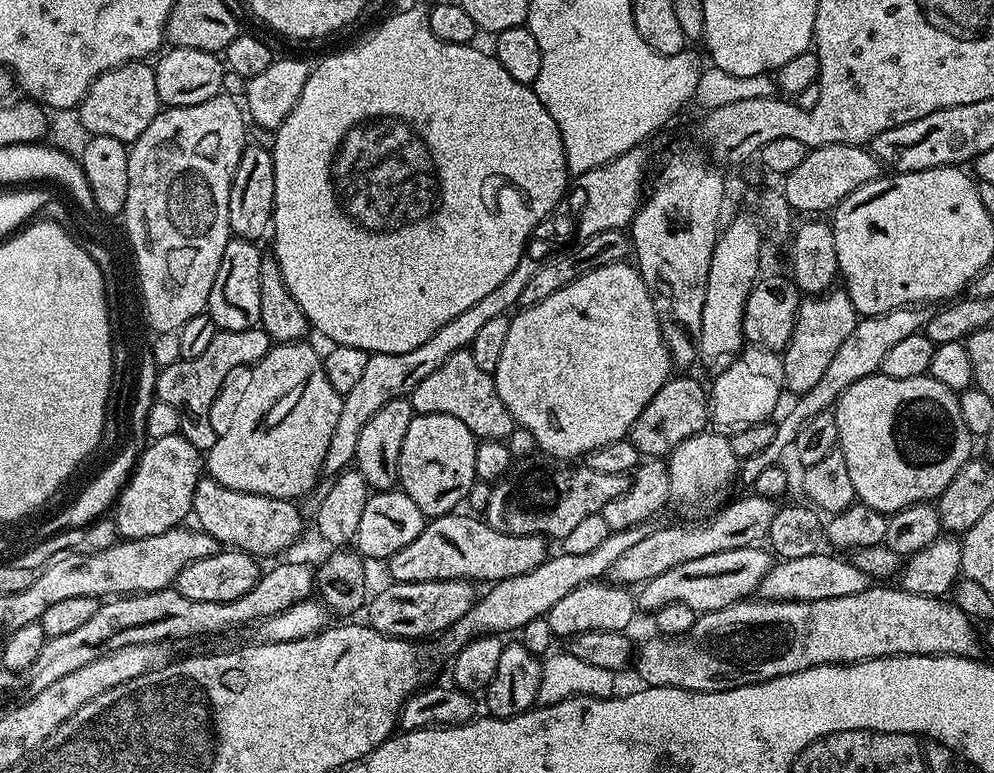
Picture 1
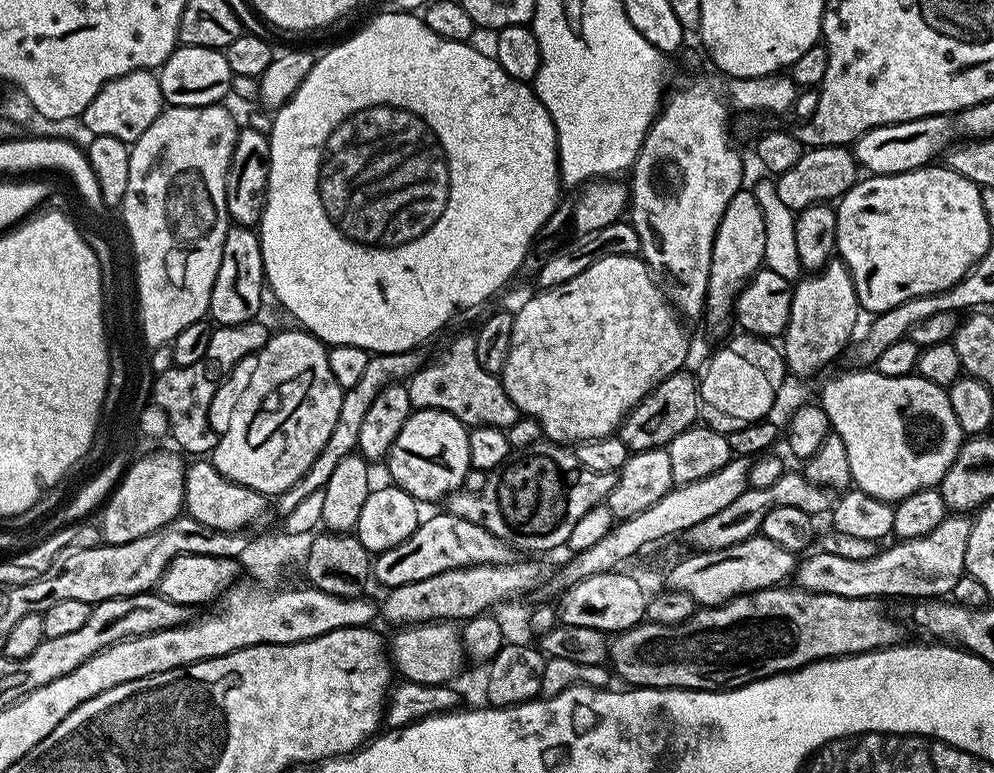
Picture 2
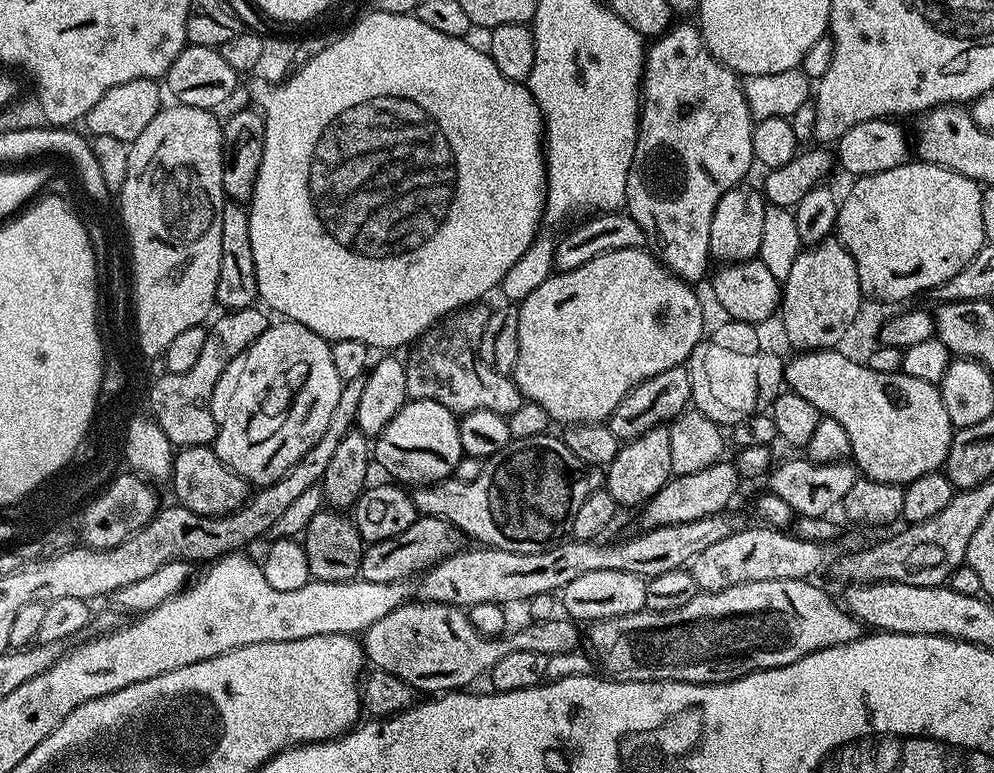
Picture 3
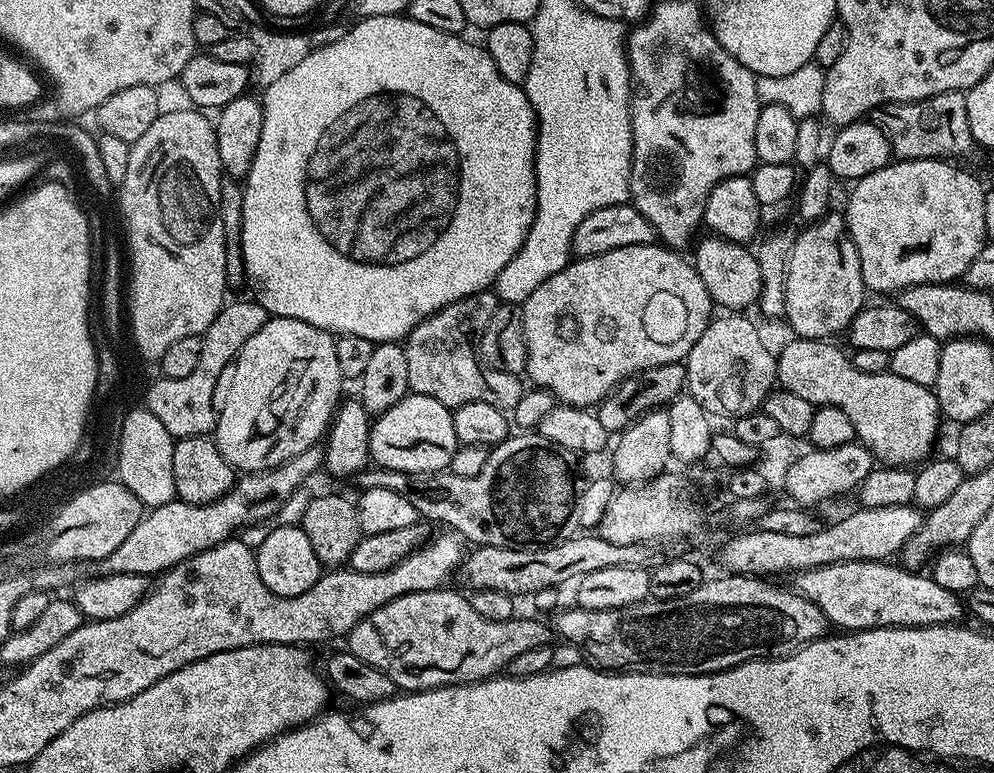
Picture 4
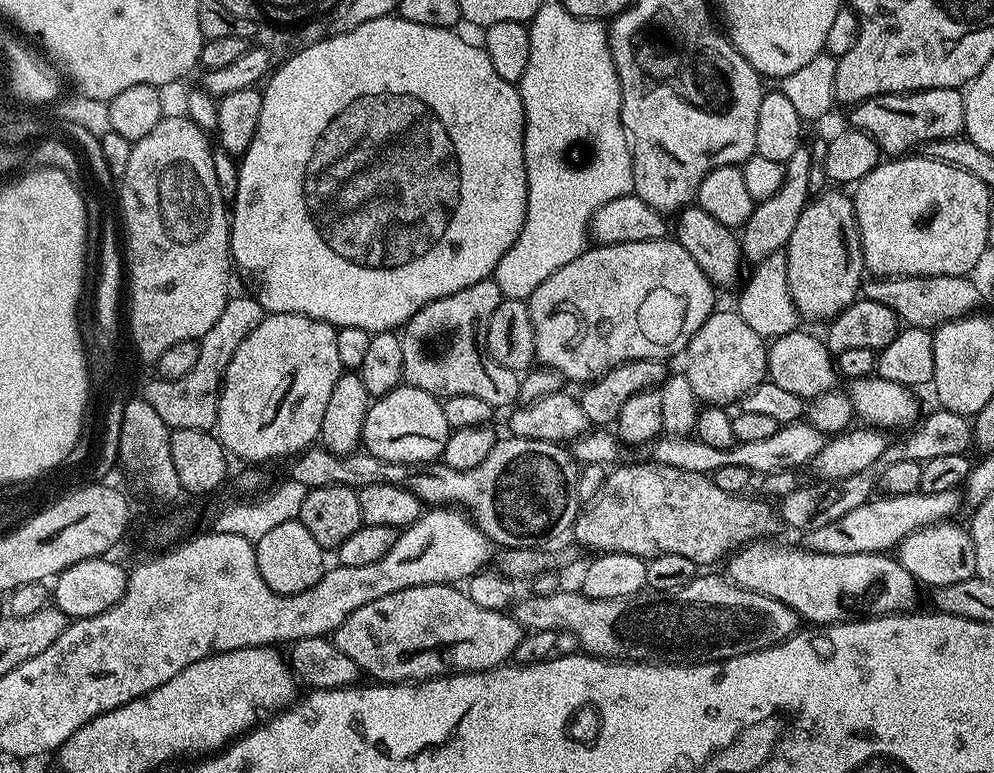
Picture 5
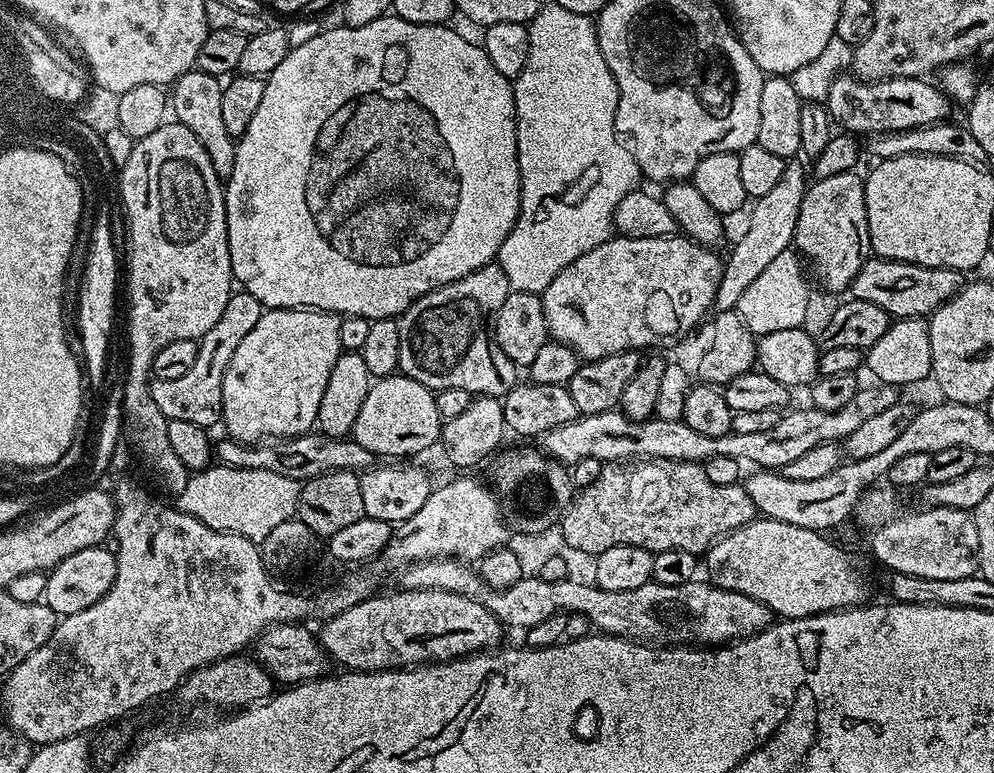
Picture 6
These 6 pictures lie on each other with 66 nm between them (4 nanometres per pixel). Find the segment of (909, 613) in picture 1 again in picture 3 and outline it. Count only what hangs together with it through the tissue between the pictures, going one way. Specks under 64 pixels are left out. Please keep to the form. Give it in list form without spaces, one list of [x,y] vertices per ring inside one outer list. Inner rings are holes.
[[[811,579],[802,580],[763,580],[762,582],[742,582],[738,586],[726,586],[717,592],[701,591],[690,598],[686,606],[678,606],[674,610],[642,611],[634,614],[622,614],[605,620],[594,620],[586,628],[586,644],[592,647],[591,655],[595,663],[605,668],[609,677],[617,680],[673,680],[674,682],[690,682],[691,684],[725,684],[731,680],[740,680],[751,672],[761,672],[767,668],[786,666],[790,662],[798,662],[798,658],[806,658],[806,654],[814,654],[818,650],[826,650],[830,646],[842,646],[846,642],[854,642],[862,634],[862,625],[855,616],[848,613],[839,599],[831,600]]]

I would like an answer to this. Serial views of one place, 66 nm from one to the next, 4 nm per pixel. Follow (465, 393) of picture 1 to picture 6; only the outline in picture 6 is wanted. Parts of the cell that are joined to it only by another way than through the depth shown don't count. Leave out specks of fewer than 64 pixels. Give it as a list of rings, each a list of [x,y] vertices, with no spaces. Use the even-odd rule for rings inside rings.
[[[493,262],[418,297],[398,320],[400,325],[399,371],[403,375],[414,378],[414,382],[422,382],[422,386],[431,388],[433,393],[451,390],[452,387],[458,386],[458,390],[471,392],[473,397],[504,397],[511,388],[516,387],[518,369],[497,346],[493,328],[498,310],[502,310],[502,302],[506,302],[509,291],[506,274],[500,269],[499,263]]]

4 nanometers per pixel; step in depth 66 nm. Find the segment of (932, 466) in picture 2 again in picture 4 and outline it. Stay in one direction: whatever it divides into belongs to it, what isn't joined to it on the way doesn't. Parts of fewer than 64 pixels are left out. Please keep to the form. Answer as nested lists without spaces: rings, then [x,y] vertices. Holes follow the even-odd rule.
[[[799,338],[789,339],[789,344],[784,349],[779,349],[776,358],[776,378],[779,387],[783,391],[789,392],[790,394],[798,394],[798,398],[806,398],[806,402],[810,402],[813,406],[823,406],[830,404],[835,406],[838,410],[842,410],[846,414],[846,418],[850,418],[850,422],[854,422],[854,430],[856,431],[856,440],[863,444],[864,447],[872,451],[873,457],[881,465],[884,466],[916,466],[921,462],[929,459],[930,453],[933,451],[934,445],[938,439],[938,433],[940,431],[940,425],[942,423],[942,417],[940,414],[940,407],[936,401],[936,393],[932,388],[926,386],[918,386],[918,382],[909,382],[907,378],[898,378],[893,372],[879,372],[878,374],[866,374],[862,370],[858,370],[851,362],[849,353],[843,352],[840,348],[835,348],[835,343],[829,342],[828,340],[802,340]]]

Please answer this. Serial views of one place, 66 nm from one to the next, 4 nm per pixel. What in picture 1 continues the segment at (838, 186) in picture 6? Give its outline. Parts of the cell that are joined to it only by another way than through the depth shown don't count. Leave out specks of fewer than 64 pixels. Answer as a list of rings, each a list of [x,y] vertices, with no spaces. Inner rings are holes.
[[[829,290],[823,294],[812,294],[801,299],[788,347],[783,349],[784,382],[789,393],[799,394],[810,390],[814,382],[822,379],[826,366],[830,366],[838,346],[846,342],[850,330],[854,330],[858,319],[856,307],[843,290]]]

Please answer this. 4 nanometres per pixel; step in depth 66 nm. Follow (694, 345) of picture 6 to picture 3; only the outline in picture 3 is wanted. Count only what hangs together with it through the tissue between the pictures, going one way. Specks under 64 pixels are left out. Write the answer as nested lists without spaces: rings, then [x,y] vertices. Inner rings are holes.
[[[729,319],[709,331],[687,361],[686,367],[692,375],[692,404],[721,426],[737,424],[746,416],[753,415],[759,404],[771,405],[780,395],[785,383],[785,361],[776,352],[760,345],[760,336],[751,324]]]

